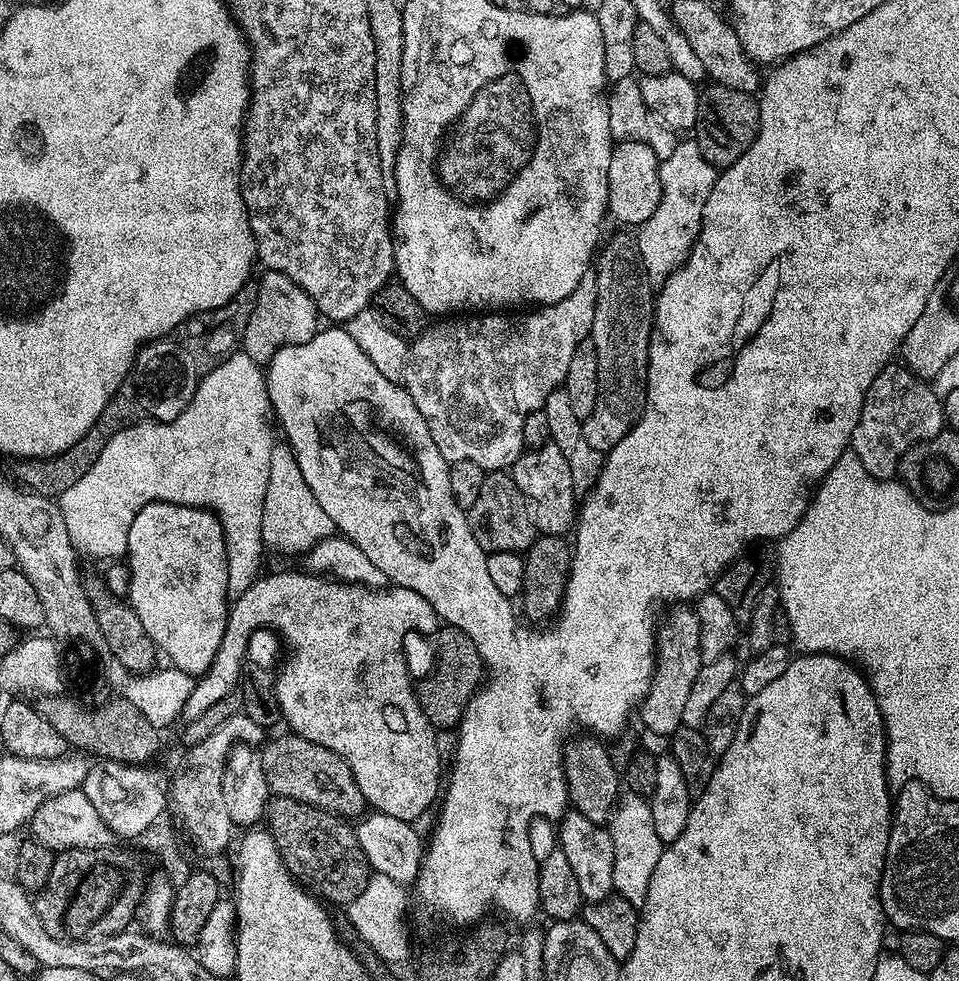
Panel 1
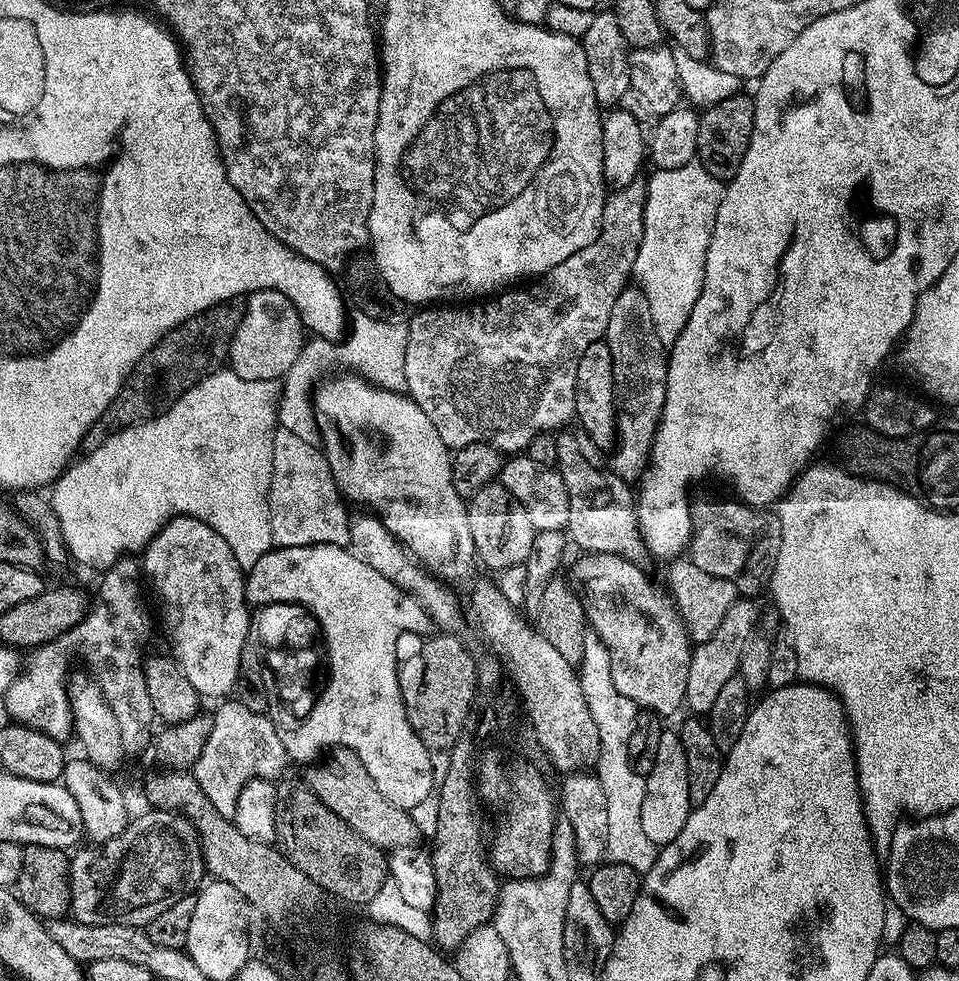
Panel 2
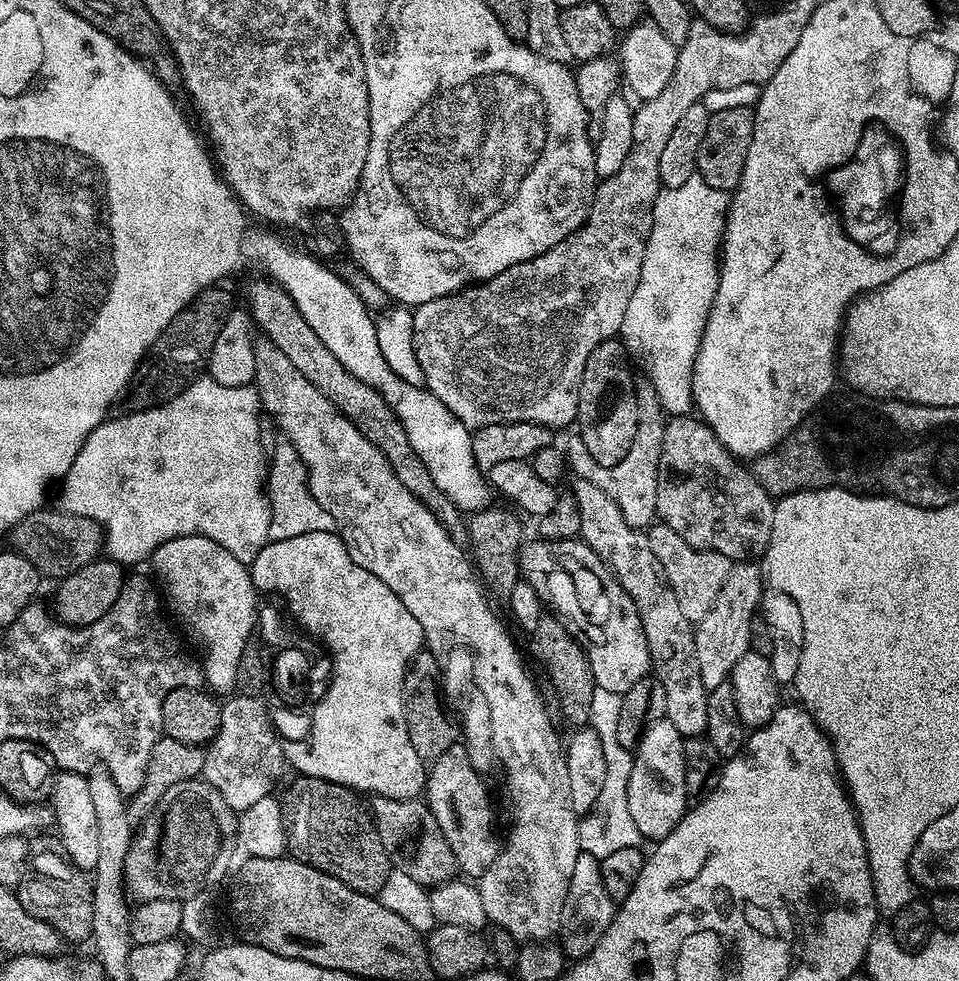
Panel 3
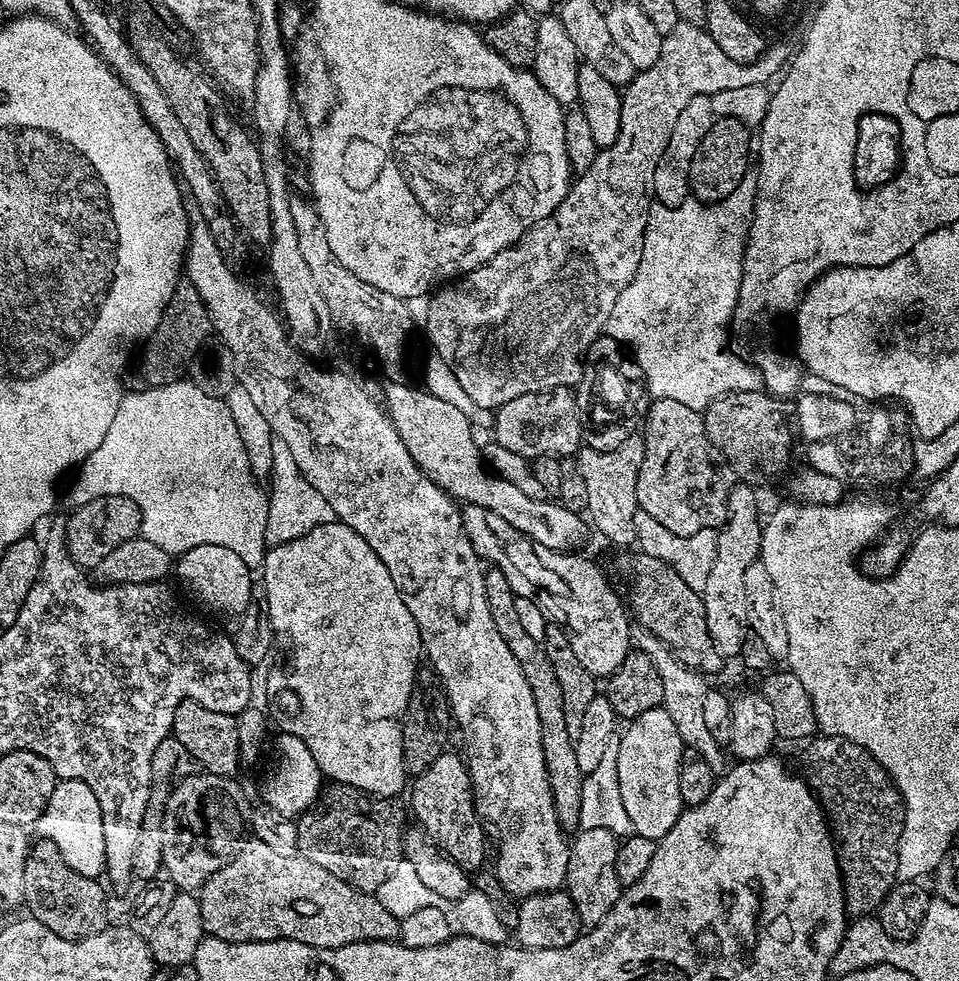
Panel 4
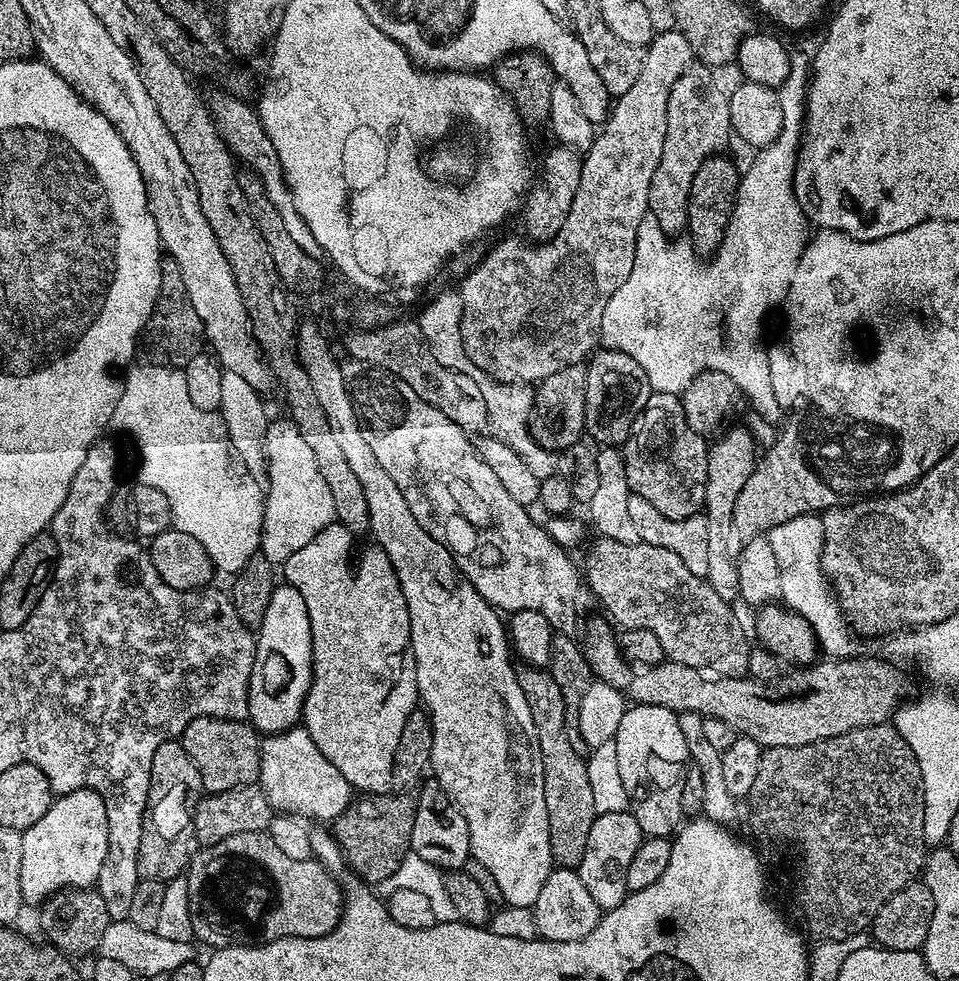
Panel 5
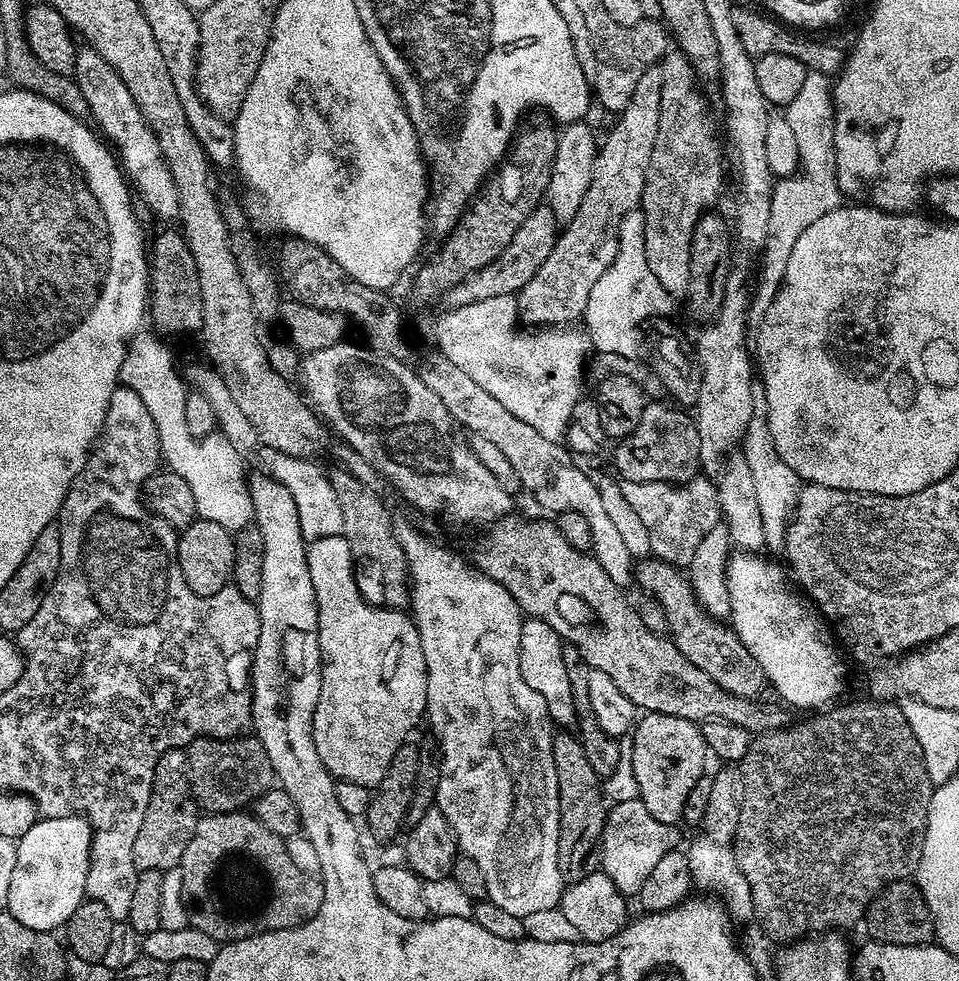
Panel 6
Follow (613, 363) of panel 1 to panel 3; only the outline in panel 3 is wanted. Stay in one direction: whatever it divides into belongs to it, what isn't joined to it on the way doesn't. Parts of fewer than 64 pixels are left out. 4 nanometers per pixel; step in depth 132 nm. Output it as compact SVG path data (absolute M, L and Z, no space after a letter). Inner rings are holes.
M640 386L636 389L636 401L640 404L638 414L638 434L634 434L634 442L630 445L626 458L614 466L607 468L594 458L586 450L586 446L579 442L573 442L566 448L566 460L577 473L579 479L590 482L602 490L621 511L621 516L628 525L637 530L644 530L657 519L656 498L658 494L658 462L662 454L662 438L664 437L664 426L666 413L660 406L660 400L656 391L651 386Z

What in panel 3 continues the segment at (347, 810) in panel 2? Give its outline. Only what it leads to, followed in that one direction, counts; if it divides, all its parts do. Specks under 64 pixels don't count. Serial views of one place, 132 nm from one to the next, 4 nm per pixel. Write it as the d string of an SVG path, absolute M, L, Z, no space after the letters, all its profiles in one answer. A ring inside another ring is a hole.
M372 796L370 811L376 821L380 844L396 870L405 871L414 882L428 890L457 879L454 850L450 850L450 842L446 842L442 829L438 827L438 818L434 818L423 799L395 800Z

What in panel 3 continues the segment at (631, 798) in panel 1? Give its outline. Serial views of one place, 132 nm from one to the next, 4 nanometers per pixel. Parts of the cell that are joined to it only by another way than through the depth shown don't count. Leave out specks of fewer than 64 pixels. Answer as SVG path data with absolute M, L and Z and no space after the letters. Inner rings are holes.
M596 688L594 702L590 702L590 718L588 724L602 738L602 754L606 754L606 778L602 781L602 794L598 794L596 808L600 812L600 836L581 835L580 847L597 860L602 861L606 854L614 854L617 850L640 848L642 837L638 826L634 826L634 818L630 815L628 805L628 787L630 786L630 770L633 753L618 743L618 710L622 710L621 693Z

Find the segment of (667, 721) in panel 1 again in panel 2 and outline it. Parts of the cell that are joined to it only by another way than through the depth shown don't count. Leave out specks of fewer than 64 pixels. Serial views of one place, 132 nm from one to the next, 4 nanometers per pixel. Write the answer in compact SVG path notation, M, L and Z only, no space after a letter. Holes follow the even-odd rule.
M663 587L658 589L662 600L658 600L658 608L652 612L587 612L586 620L591 631L600 639L610 658L610 678L614 678L614 687L618 694L626 694L637 709L652 710L660 718L672 716L679 708L685 707L686 678L692 661L693 643L688 639L688 630L684 627L684 619L680 616L671 595Z

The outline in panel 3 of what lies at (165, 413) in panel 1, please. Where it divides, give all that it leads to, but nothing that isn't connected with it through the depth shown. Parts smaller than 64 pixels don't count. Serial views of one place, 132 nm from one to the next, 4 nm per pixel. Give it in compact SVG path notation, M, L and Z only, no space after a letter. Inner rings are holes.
M213 286L197 294L145 352L123 393L123 411L146 411L148 408L168 403L176 395L182 394L192 381L205 371L214 338L218 338L218 330L222 330L226 318L233 310L232 296L224 286Z

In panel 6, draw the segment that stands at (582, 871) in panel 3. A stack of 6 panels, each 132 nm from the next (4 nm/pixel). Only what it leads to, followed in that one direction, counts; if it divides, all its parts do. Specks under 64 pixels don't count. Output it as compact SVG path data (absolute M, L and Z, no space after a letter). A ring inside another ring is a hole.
M640 799L613 803L608 808L608 820L602 830L600 868L625 898L635 897L658 861L677 847L676 831L673 825L658 822Z

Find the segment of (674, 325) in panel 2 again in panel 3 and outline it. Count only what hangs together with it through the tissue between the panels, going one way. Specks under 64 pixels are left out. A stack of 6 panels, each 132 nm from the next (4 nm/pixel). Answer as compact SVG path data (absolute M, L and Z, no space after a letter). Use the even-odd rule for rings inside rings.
M699 174L686 178L682 186L661 187L654 202L652 229L646 242L646 254L642 258L642 274L630 298L630 306L626 306L619 335L625 349L644 363L644 372L648 375L647 383L656 391L660 406L669 417L689 415L694 408L692 367L700 349L708 311L712 309L714 294L718 290L719 259L722 255L724 225L728 219L729 207L729 193L714 190L714 186L706 186Z

